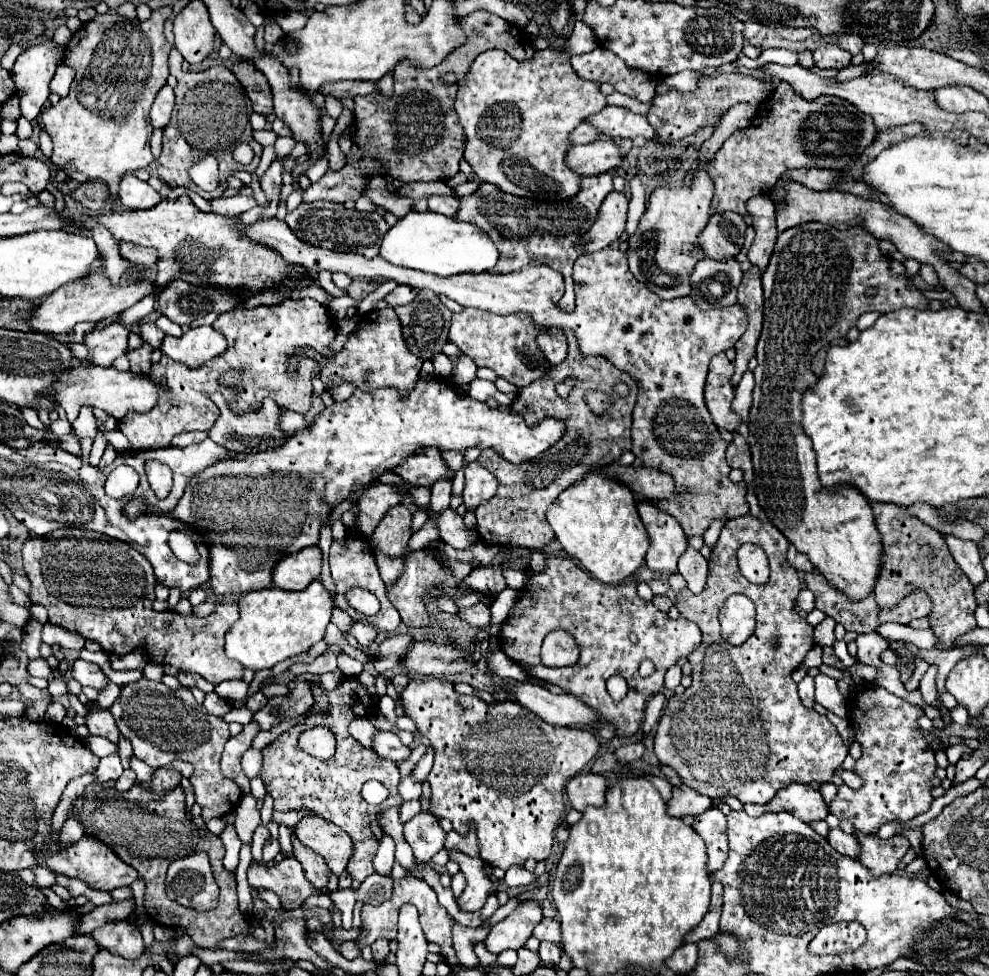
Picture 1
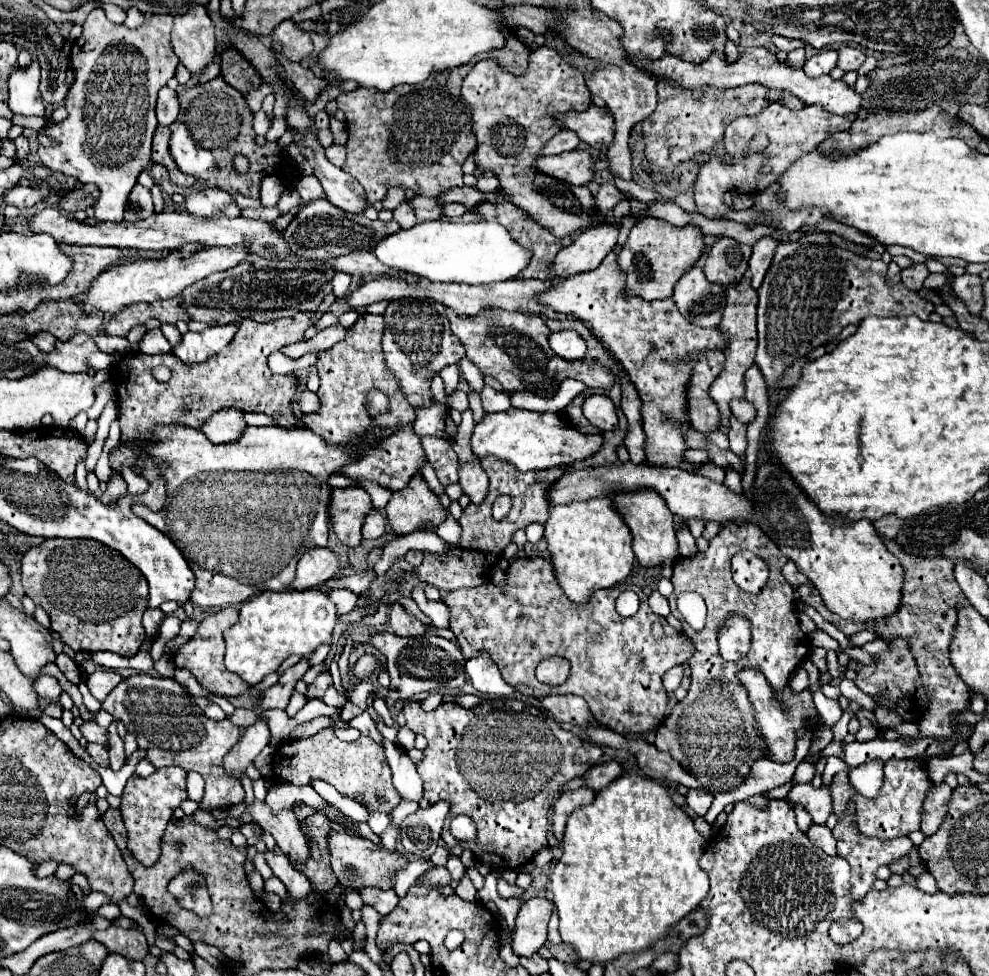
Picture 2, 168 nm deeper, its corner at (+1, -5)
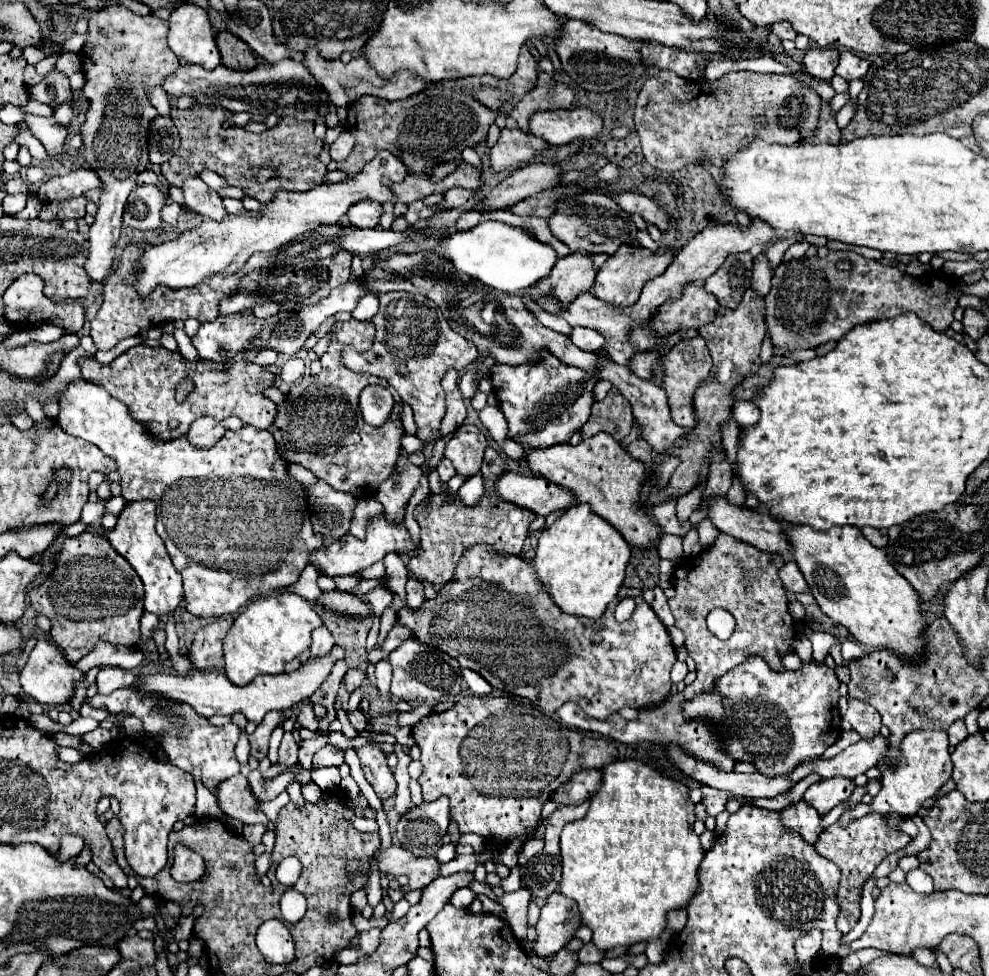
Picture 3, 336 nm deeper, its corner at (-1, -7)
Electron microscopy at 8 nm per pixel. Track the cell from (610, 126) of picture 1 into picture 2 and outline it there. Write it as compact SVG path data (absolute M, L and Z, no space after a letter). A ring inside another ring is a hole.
M590 104L590 108L584 110L584 112L556 114L556 122L562 128L572 130L588 146L592 146L592 148L596 146L602 152L606 152L608 144L614 138L614 118L612 118L612 112L606 110L606 108L598 108L594 104Z

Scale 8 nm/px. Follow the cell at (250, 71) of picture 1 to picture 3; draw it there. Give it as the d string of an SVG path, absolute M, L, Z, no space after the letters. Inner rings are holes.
M220 32L216 36L216 42L218 42L220 56L222 56L222 64L226 68L248 72L248 70L254 70L258 66L256 58L254 58L254 52L238 36L234 36L230 32Z

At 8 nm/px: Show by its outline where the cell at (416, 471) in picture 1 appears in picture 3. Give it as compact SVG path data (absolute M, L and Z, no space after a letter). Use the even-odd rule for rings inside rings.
M348 320L334 324L334 340L330 348L320 356L322 372L316 378L304 378L300 384L294 384L288 392L288 404L278 406L278 420L270 430L278 440L278 448L286 462L302 464L312 470L318 478L328 482L334 490L350 492L356 498L374 498L378 486L394 472L396 462L402 452L404 426L400 420L400 398L394 396L394 412L388 422L380 428L368 426L358 410L358 396L368 384L382 384L388 388L388 382L372 376L348 370L342 364L342 350L352 346L360 352L372 348L374 342L374 324Z

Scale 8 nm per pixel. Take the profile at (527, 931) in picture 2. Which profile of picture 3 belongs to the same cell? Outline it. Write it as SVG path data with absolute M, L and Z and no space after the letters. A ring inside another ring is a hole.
M558 890L546 898L546 904L540 910L540 918L536 924L536 942L534 954L540 958L552 956L564 948L564 944L572 938L578 928L578 912L574 912L574 902L562 896Z

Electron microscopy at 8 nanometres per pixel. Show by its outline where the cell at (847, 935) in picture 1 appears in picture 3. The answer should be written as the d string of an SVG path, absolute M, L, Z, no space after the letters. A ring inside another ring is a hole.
M870 814L864 818L852 820L848 826L842 826L840 822L836 822L822 832L822 836L818 838L816 850L824 858L836 862L842 870L842 880L840 880L840 888L838 888L840 916L836 922L836 926L842 934L848 934L860 918L860 892L862 892L862 884L866 882L866 878L878 868L878 864L890 852L906 848L910 844L910 840L912 838L904 832L890 832L890 828L886 828L886 824L882 824L882 814Z

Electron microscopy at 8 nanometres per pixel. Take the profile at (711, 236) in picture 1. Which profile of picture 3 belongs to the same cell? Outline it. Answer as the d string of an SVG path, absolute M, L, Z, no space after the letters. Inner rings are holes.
M742 252L738 256L728 256L724 264L706 278L706 292L712 292L720 306L724 308L736 308L736 304L742 300L742 292L750 288L750 276L752 276L752 254Z

